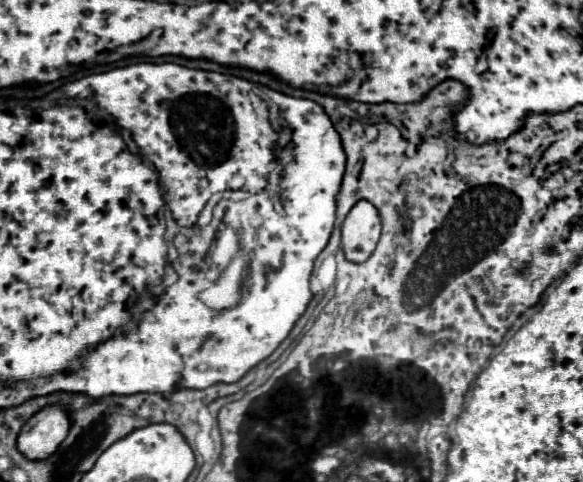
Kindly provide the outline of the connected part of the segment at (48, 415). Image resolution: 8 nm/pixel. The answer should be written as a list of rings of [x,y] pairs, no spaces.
[[[62,404],[44,406],[20,430],[18,450],[30,460],[46,460],[70,432],[70,414]]]

